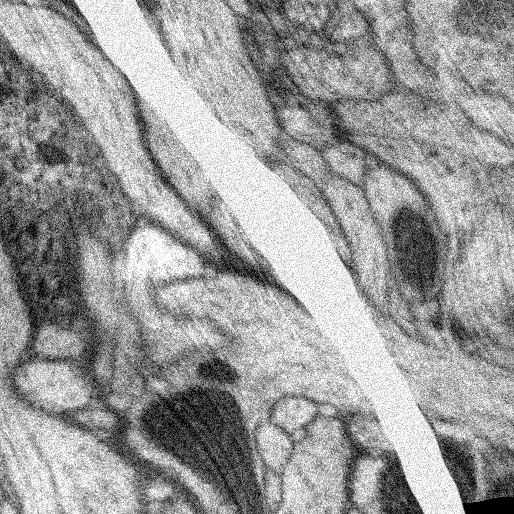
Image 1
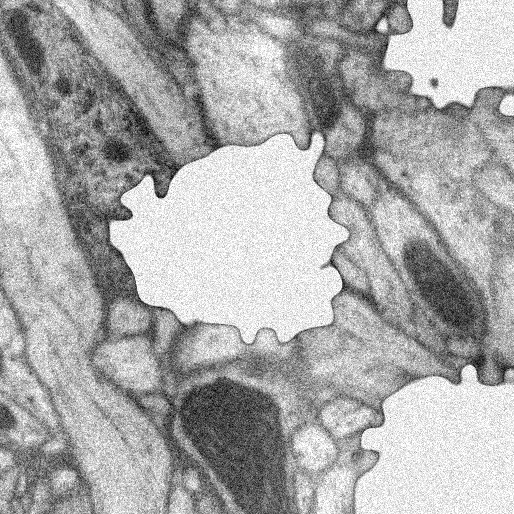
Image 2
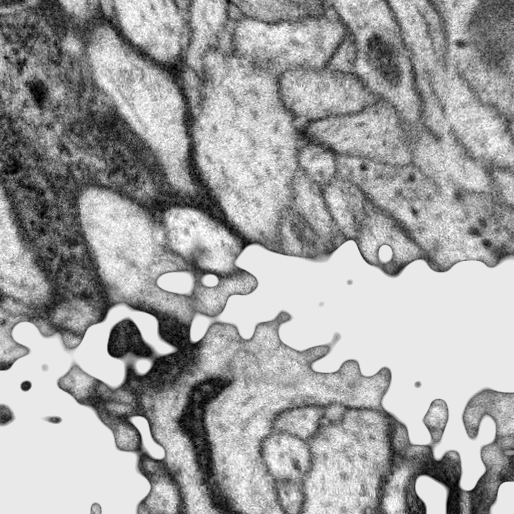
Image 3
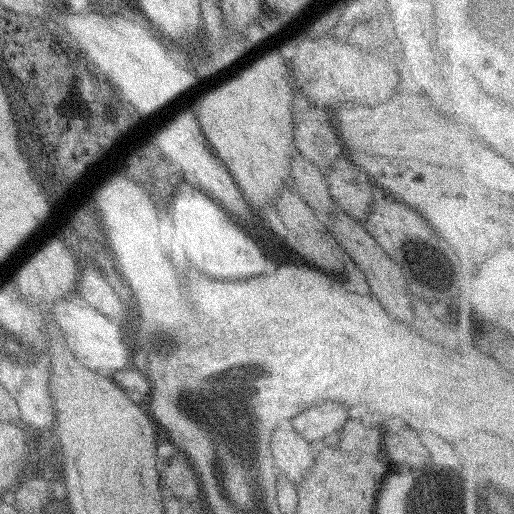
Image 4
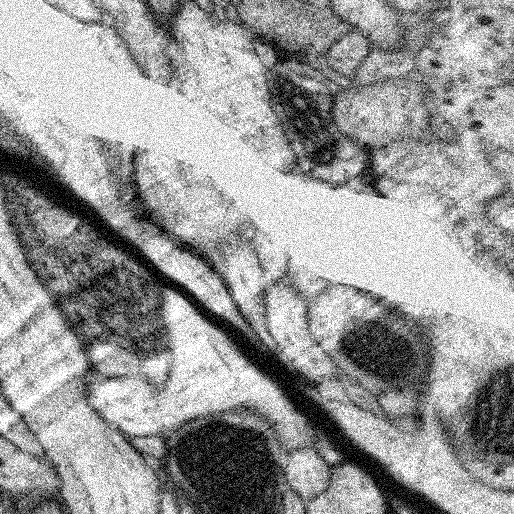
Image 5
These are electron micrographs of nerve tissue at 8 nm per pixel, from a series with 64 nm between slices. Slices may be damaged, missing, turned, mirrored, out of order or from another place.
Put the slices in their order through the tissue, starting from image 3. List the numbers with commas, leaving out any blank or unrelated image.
3, 4, 1, 2, 5

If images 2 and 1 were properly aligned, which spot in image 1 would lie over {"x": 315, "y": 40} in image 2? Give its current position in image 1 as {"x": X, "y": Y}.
{"x": 263, "y": 19}

